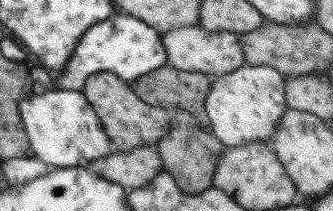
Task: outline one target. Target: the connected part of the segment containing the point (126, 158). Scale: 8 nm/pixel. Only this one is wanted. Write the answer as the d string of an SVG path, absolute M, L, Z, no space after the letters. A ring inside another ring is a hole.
M153 145L136 147L133 151L114 150L107 157L94 159L88 169L101 176L103 179L118 183L129 190L147 185L158 173L164 171L164 163L158 152L157 145Z

